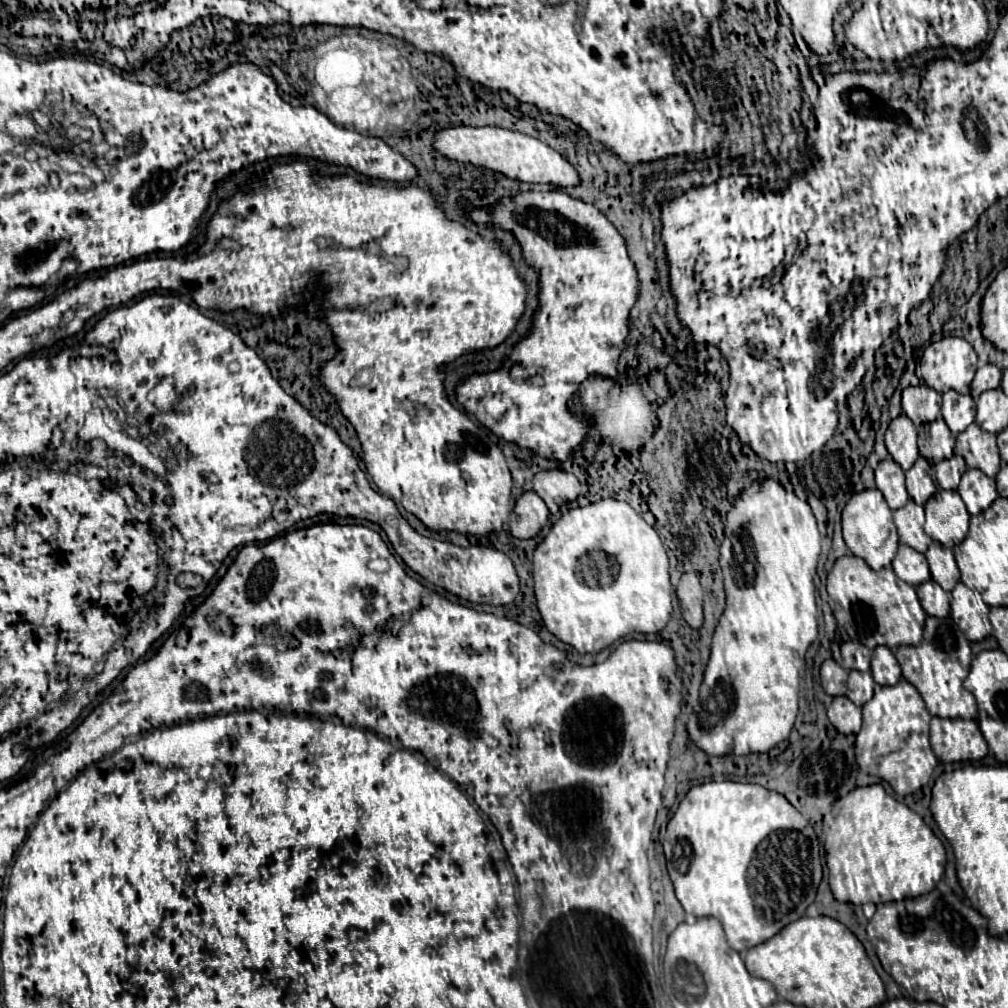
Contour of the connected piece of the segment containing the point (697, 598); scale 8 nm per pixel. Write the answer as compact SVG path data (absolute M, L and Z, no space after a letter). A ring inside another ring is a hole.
M684 574L676 586L682 616L692 628L702 626L702 588L696 574Z

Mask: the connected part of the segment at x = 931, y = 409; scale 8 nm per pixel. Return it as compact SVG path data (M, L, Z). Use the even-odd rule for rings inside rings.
M910 386L902 392L902 408L904 414L914 422L914 426L922 426L928 422L934 422L940 414L942 406L942 394L922 386Z

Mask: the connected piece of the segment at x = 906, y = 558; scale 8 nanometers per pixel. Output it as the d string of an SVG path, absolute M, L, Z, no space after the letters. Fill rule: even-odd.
M904 544L898 548L892 568L894 568L896 576L910 586L918 586L918 584L930 580L930 568L928 568L926 556Z

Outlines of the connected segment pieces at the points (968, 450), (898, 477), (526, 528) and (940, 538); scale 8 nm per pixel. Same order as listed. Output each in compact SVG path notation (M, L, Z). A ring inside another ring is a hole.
M970 424L964 432L958 434L954 454L962 456L968 468L978 468L990 478L994 478L1002 468L996 434L984 432L982 428L978 428L978 424Z
M886 458L878 464L876 488L884 494L892 510L898 510L908 502L908 492L904 486L904 470L892 458Z
M526 492L518 498L510 514L510 534L518 540L534 538L548 522L548 508L536 492Z
M938 490L926 504L924 532L946 548L962 542L968 532L970 514L954 490Z

